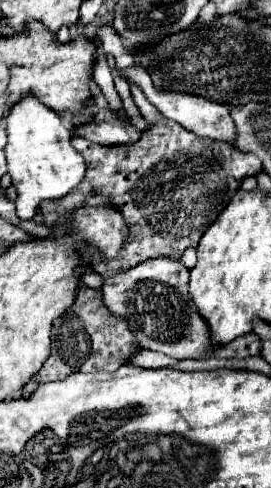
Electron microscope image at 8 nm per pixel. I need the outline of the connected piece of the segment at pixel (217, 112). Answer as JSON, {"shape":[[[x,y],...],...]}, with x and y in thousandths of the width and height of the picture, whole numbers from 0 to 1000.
{"shape":[[[498,131],[498,135],[476,135],[461,143],[446,139],[424,139],[476,172],[498,172],[528,184],[528,193],[542,197],[542,205],[624,246],[646,246],[661,254],[675,254],[675,262],[690,262],[697,270],[720,270],[749,283],[779,283],[779,287],[823,287],[823,291],[852,291],[867,283],[867,254],[845,238],[845,217],[830,213],[808,213],[808,209],[779,209],[749,197],[727,197],[727,193],[690,193],[690,189],[616,189],[616,184],[587,184],[565,164],[557,164],[557,152]]]}

